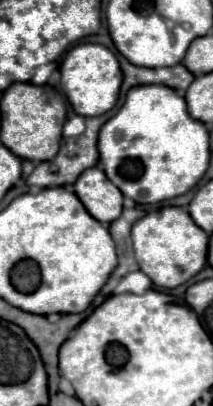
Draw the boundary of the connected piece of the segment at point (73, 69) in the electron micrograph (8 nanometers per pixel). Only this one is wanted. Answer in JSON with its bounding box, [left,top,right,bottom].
[60,44,122,116]

